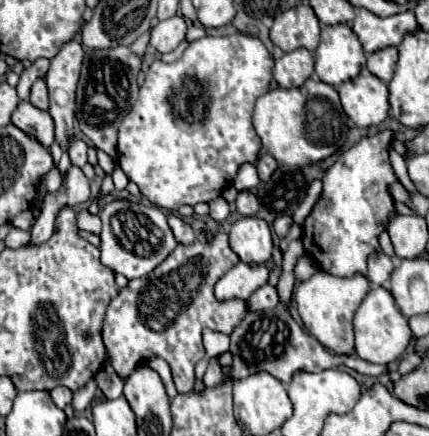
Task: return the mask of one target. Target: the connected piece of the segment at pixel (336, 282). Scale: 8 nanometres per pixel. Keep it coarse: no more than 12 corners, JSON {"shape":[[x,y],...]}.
{"shape":[[319,270],[293,300],[309,334],[353,352],[351,320],[371,284]]}

